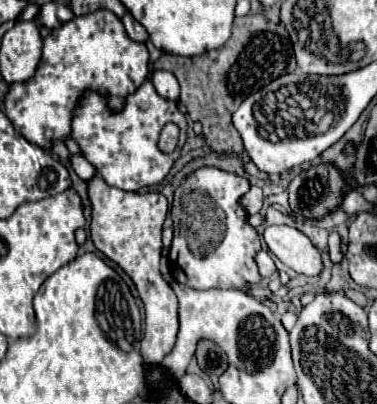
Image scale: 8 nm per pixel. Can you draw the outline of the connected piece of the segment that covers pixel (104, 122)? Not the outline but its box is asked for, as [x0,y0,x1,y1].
[72,79,186,191]

